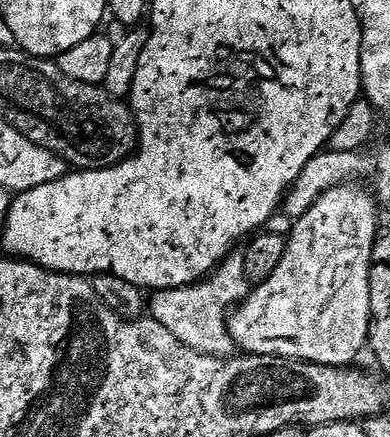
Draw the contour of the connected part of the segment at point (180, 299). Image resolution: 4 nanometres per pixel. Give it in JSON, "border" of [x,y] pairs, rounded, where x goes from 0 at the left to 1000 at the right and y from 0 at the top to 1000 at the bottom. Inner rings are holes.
{"border":[[[600,572],[533,636],[477,659],[418,659],[387,677],[387,723],[405,732],[469,792],[490,792],[510,810],[587,819],[603,789],[587,762],[587,725],[600,705],[638,675],[644,652],[628,625],[626,574]]]}

